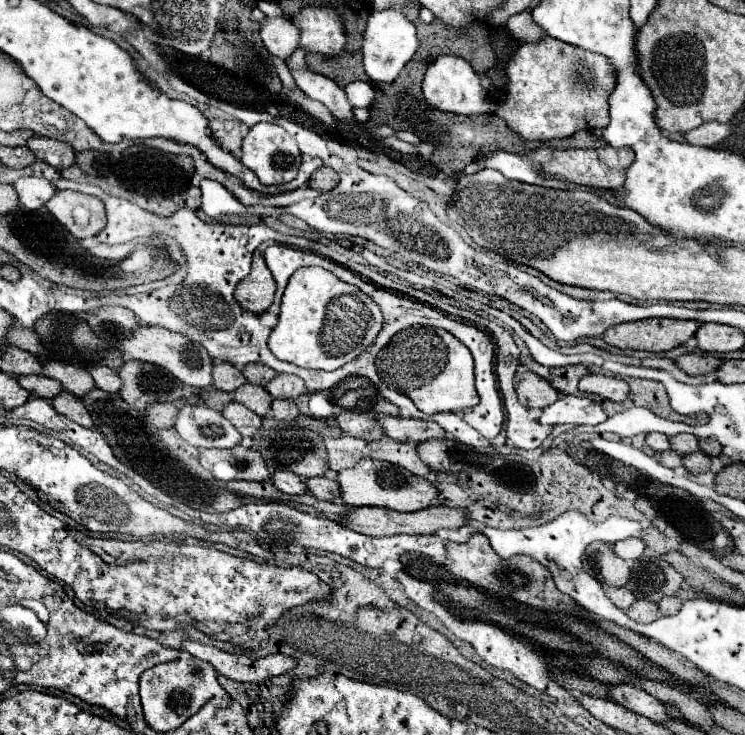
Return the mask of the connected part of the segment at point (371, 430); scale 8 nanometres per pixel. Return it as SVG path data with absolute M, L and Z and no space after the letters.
M342 410L336 416L338 426L344 430L344 434L364 440L378 440L384 436L384 432L378 428L378 422L374 420L374 414L368 412L356 412L356 410Z

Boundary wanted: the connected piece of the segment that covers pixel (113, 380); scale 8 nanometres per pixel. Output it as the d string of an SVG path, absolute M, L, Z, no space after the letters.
M92 366L90 374L94 378L96 388L100 388L100 390L106 390L106 392L114 394L122 386L122 380L120 380L118 372L112 370L112 368L108 368L108 366Z

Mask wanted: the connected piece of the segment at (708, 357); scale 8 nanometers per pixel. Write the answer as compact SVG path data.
M684 354L680 358L676 358L678 368L682 368L688 374L712 374L714 368L718 368L722 364L722 360L714 354Z

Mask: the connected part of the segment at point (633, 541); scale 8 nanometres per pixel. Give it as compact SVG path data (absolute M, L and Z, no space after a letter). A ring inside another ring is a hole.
M626 538L626 540L620 540L612 546L612 550L622 558L622 560L638 560L644 552L644 542L640 538Z

